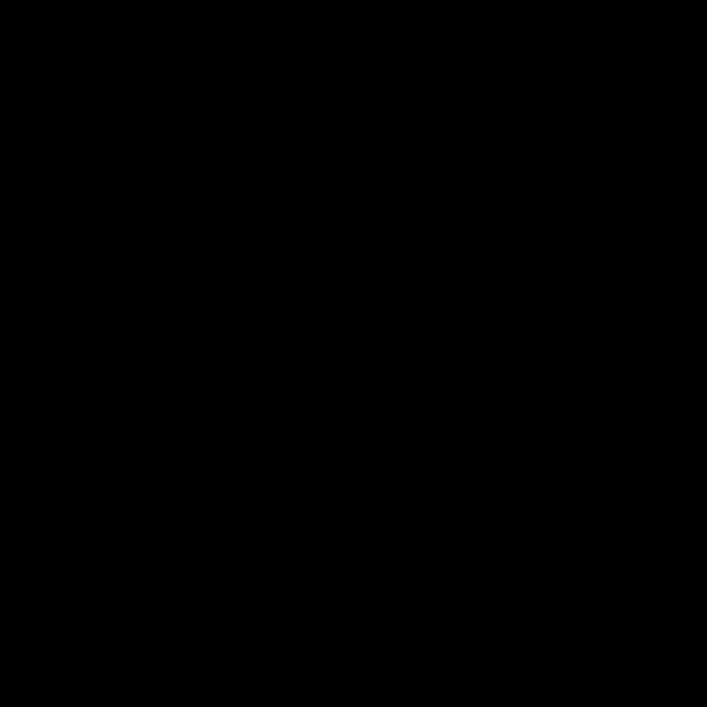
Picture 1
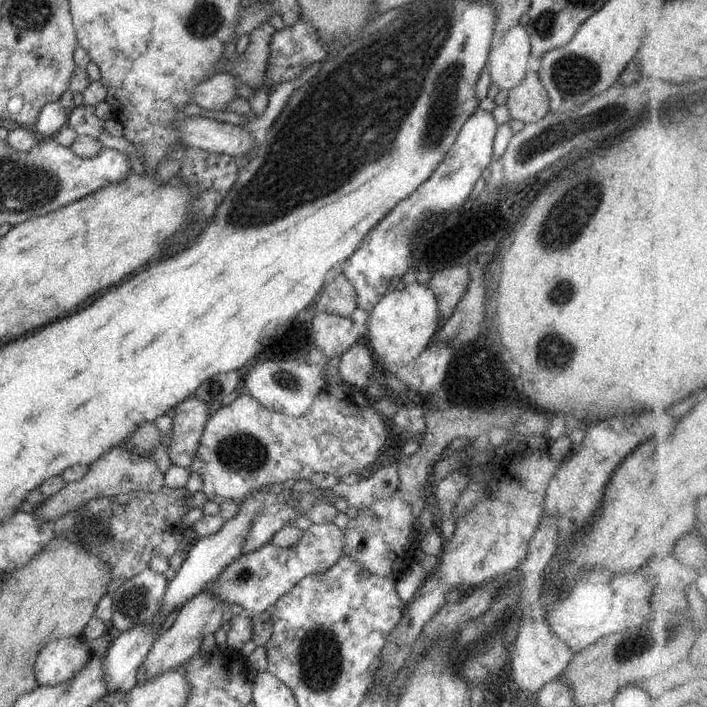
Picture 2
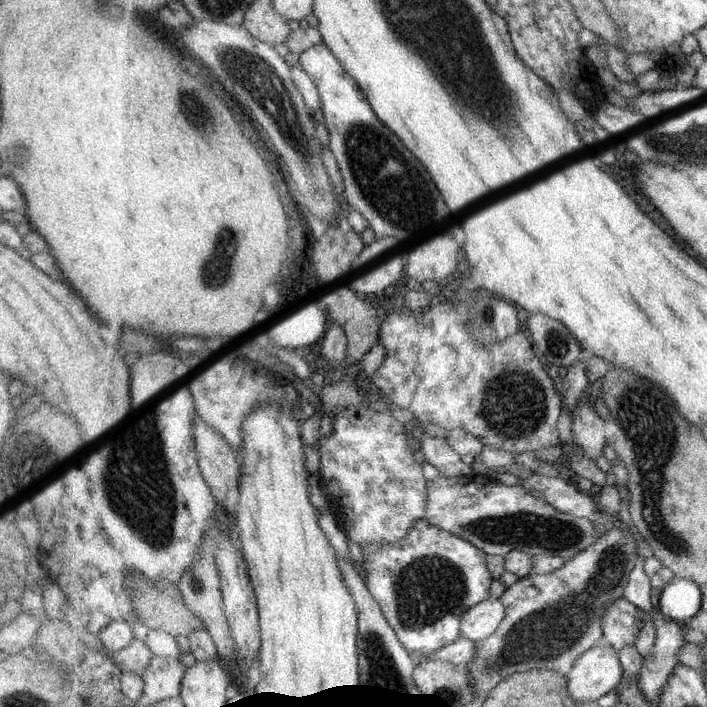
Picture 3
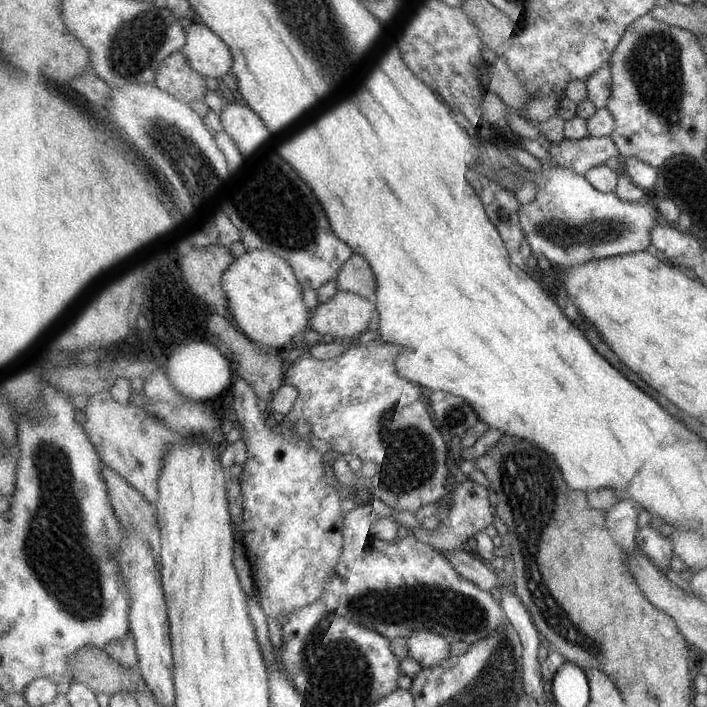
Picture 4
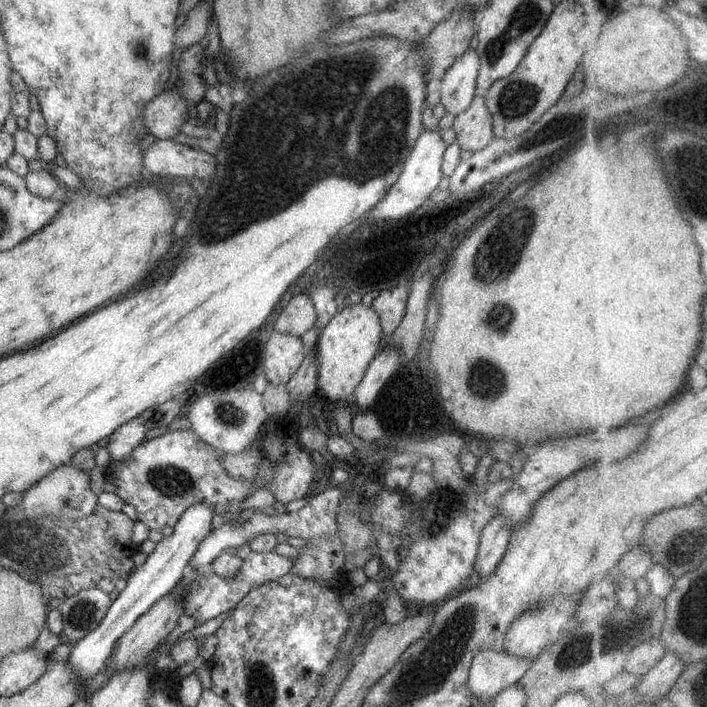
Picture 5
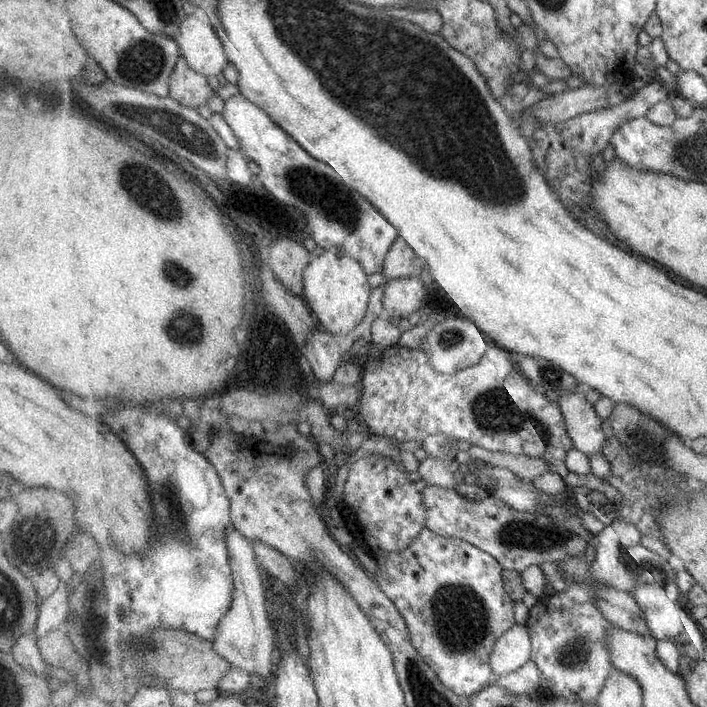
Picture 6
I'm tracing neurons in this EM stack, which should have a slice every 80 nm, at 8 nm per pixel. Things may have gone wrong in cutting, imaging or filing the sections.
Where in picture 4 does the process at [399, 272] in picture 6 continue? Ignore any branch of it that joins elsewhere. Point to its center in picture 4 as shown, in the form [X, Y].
[356, 277]

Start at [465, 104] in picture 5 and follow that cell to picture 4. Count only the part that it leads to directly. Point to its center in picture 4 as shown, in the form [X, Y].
[207, 55]

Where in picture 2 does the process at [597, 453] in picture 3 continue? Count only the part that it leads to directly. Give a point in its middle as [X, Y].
[192, 417]

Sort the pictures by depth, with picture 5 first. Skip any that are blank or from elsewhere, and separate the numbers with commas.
5, 2, 6, 3, 4

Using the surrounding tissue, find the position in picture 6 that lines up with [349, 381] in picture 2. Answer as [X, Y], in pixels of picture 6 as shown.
[389, 348]

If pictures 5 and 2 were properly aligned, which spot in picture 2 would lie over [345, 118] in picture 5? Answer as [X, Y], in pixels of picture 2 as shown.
[408, 97]

